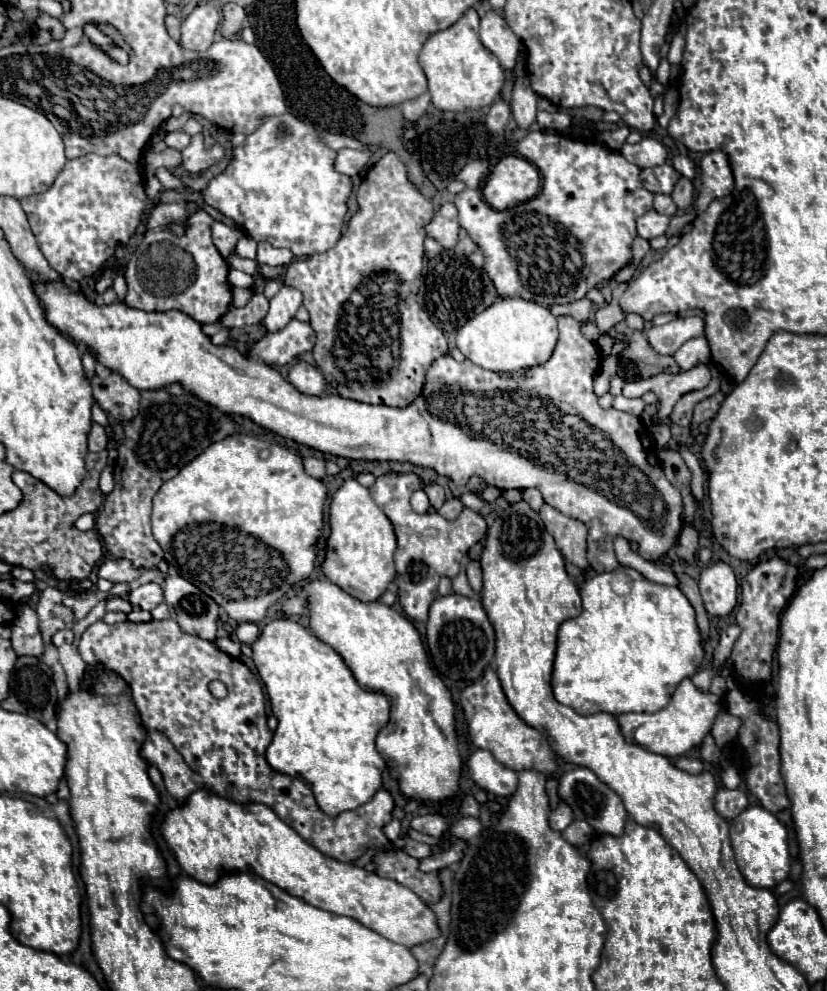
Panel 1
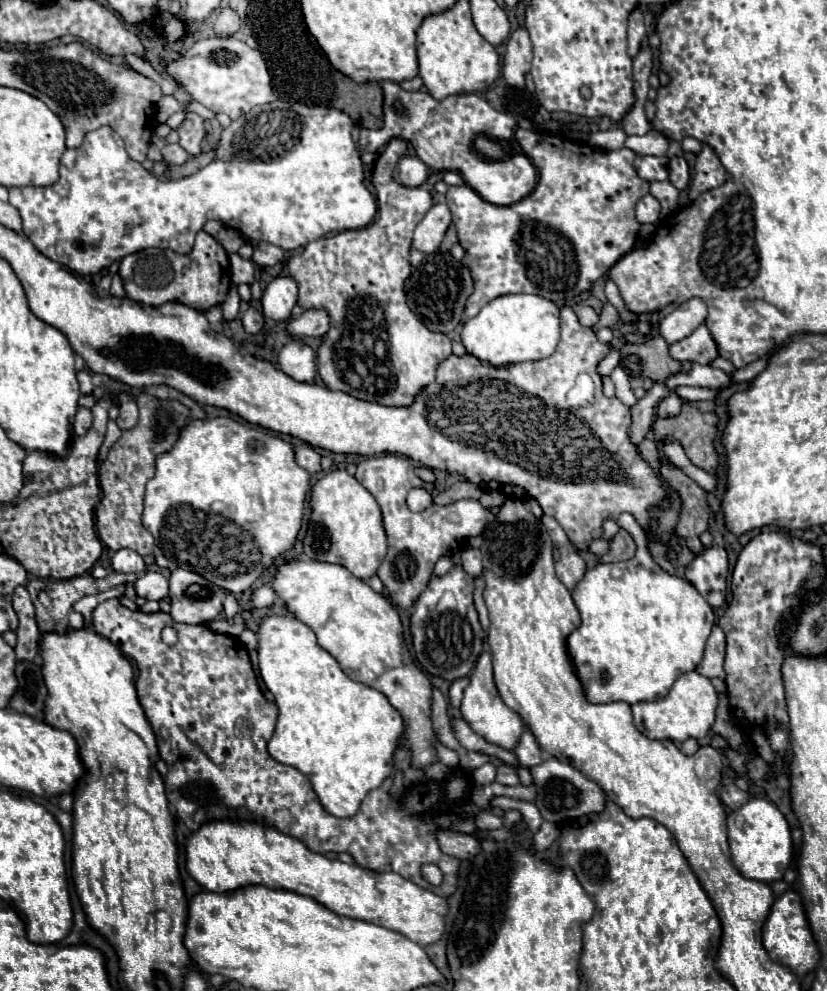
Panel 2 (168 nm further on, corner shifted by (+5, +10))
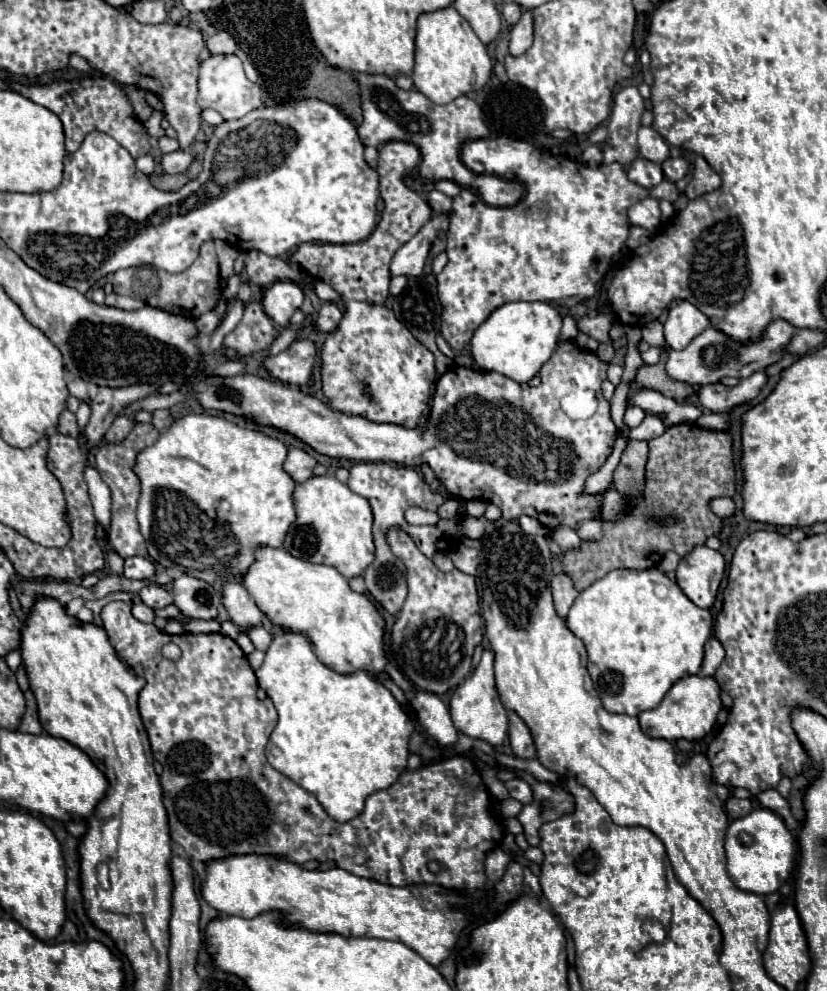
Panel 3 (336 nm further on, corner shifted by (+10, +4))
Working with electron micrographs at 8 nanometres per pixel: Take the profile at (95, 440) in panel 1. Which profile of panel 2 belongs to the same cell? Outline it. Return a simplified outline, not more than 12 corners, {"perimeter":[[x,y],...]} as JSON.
{"perimeter":[[79,408],[73,434],[83,436],[91,428],[91,410]]}

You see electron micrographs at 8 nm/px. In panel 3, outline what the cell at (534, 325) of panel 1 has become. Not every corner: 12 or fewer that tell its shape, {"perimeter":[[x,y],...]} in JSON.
{"perimeter":[[508,302],[474,332],[484,370],[520,384],[550,358],[562,316]]}

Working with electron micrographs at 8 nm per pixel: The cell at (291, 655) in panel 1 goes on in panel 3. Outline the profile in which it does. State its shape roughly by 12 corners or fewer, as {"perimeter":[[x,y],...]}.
{"perimeter":[[282,632],[256,670],[280,774],[342,824],[406,770],[414,724]]}

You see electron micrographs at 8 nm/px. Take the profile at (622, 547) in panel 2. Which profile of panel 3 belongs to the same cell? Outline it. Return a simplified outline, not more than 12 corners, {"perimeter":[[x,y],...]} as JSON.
{"perimeter":[[730,432],[648,440],[646,494],[600,542],[566,552],[578,590],[690,554],[734,496]]}

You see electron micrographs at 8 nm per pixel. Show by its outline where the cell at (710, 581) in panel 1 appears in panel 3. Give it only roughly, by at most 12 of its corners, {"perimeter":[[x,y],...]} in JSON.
{"perimeter":[[696,546],[676,568],[682,592],[710,608],[724,576],[718,550]]}

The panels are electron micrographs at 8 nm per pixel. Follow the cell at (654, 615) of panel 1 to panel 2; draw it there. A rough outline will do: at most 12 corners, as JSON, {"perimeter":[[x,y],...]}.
{"perimeter":[[631,514],[633,560],[573,590],[589,702],[659,700],[703,660],[713,608]]}

